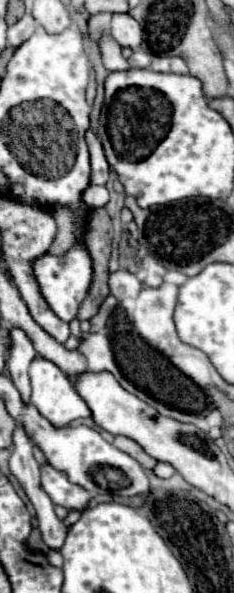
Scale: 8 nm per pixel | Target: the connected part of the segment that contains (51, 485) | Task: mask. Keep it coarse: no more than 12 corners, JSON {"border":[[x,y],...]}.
{"border":[[49,464],[41,466],[41,486],[67,510],[85,510],[89,492],[71,484]]}

